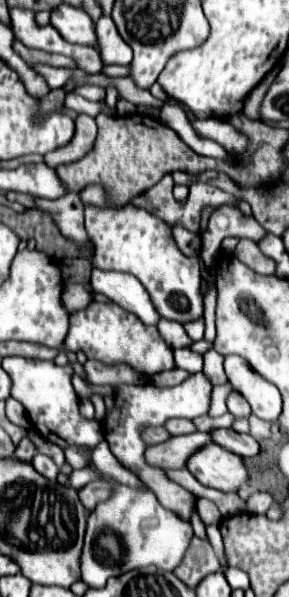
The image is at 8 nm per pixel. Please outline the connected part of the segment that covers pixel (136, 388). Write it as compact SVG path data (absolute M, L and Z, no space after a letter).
M202 372L192 374L186 382L172 386L172 388L162 388L156 384L118 384L118 386L114 386L114 406L108 410L108 414L102 420L104 438L106 438L112 454L118 458L118 462L124 468L128 468L130 472L134 472L156 494L158 502L164 508L176 512L186 522L190 522L190 516L196 508L196 498L188 490L184 490L182 486L172 482L162 468L150 466L146 462L144 452L148 446L142 440L142 432L148 426L164 426L170 418L194 420L194 418L206 414L210 390L212 390L212 384L204 378Z

